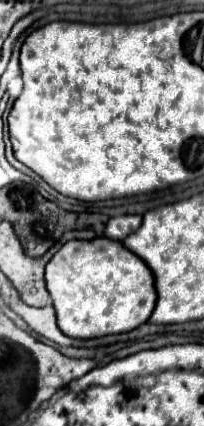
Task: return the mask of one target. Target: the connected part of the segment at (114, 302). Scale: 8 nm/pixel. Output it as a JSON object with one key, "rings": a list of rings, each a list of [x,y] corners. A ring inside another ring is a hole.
{"rings":[[[105,236],[93,240],[69,240],[63,244],[49,260],[45,280],[57,310],[59,330],[79,340],[135,330],[149,320],[157,300],[153,272],[147,264],[121,242]]]}

